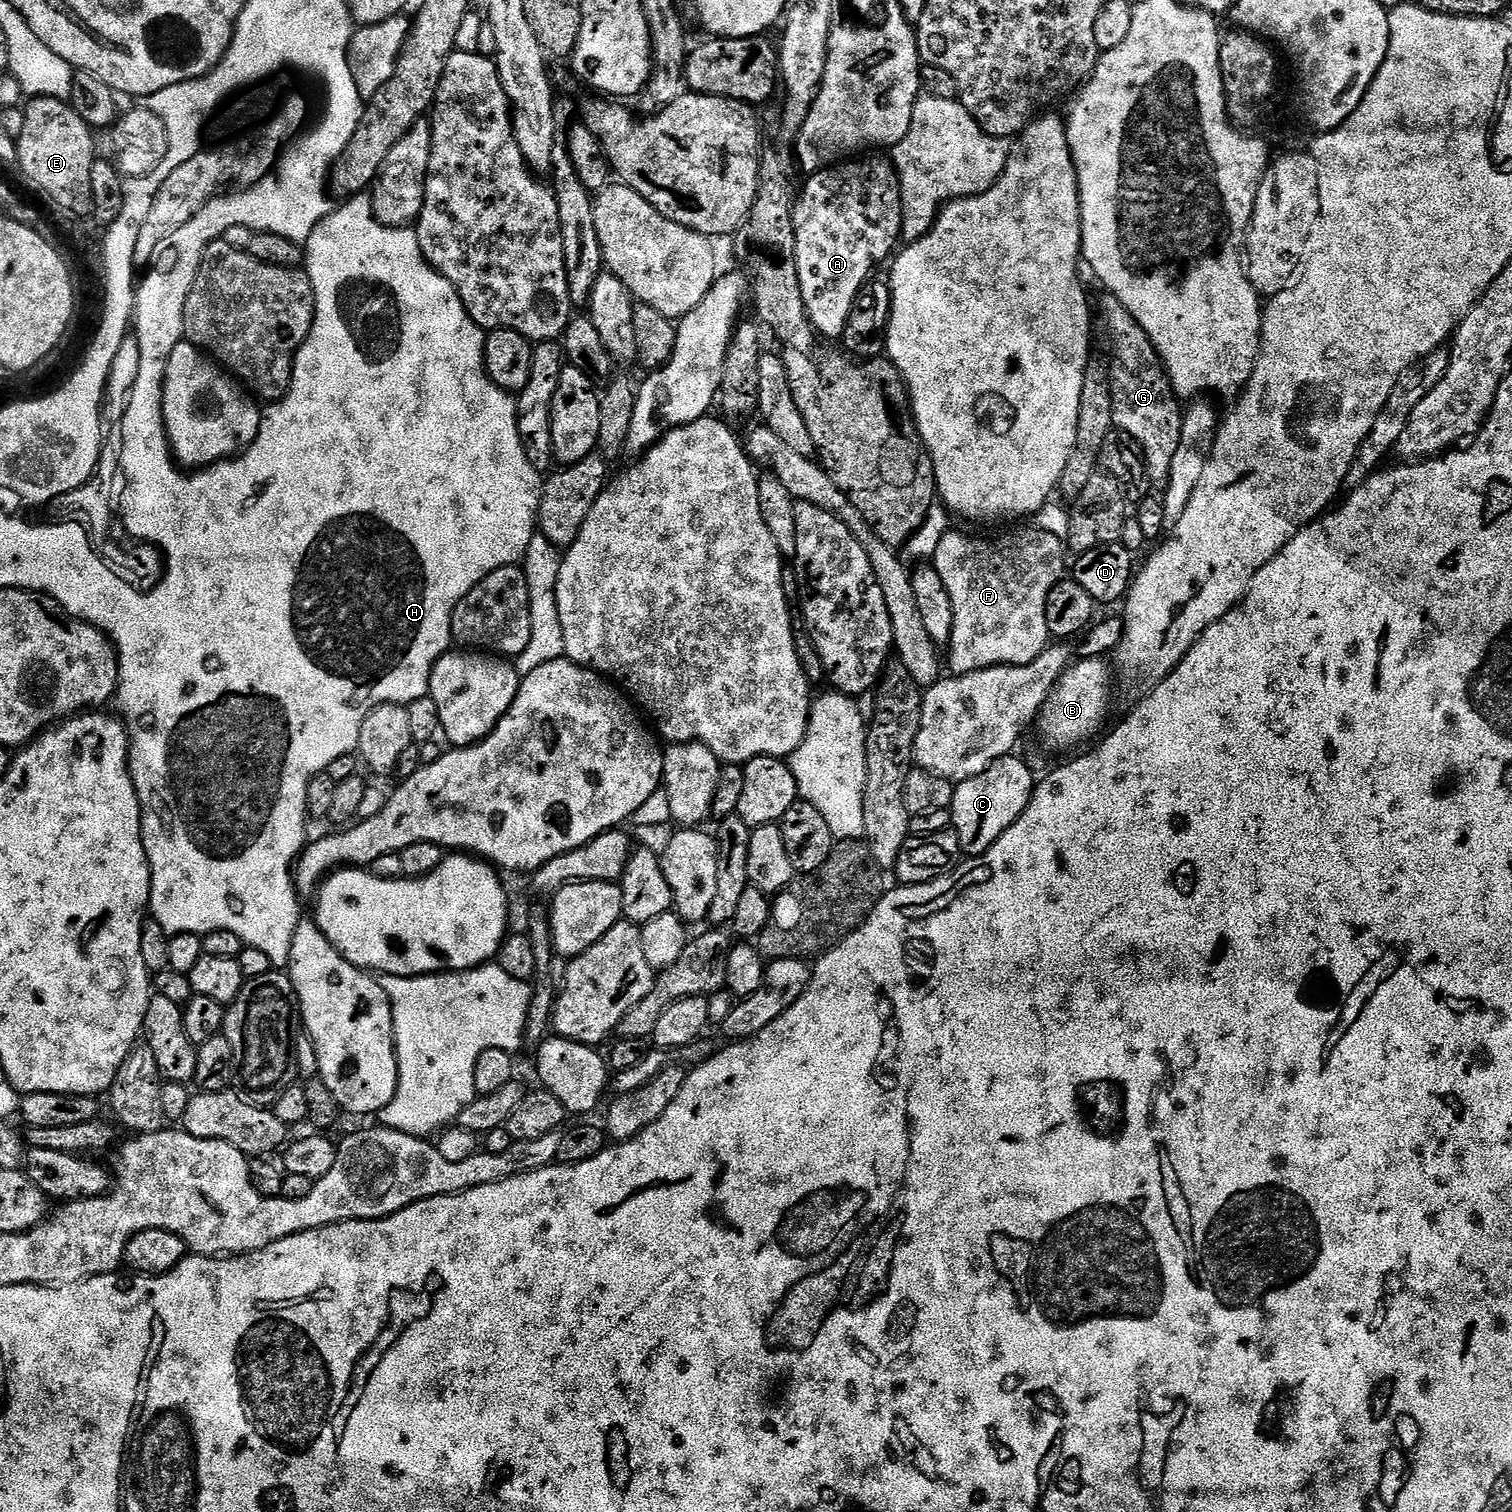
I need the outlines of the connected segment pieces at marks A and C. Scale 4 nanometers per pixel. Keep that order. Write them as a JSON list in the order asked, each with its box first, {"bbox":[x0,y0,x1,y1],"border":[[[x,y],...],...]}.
[{"bbox":[795,156,902,341],"border":[[[880,156],[852,158],[811,173],[795,201],[798,280],[809,322],[823,339],[839,341],[843,337],[850,310],[871,272],[893,255],[902,240],[900,175],[891,159]]]},{"bbox":[950,754,1034,857],"border":[[[1013,754],[996,760],[982,774],[969,780],[961,780],[955,785],[953,802],[950,807],[952,813],[951,827],[958,834],[960,851],[965,857],[980,856],[1012,823],[1026,810],[1032,801],[1034,779],[1032,772]]]}]

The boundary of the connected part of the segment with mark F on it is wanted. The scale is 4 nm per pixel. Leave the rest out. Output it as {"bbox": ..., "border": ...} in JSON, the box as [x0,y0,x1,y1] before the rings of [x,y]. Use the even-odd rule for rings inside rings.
{"bbox":[934,528,1066,676],"border":[[[1020,528],[1000,536],[996,544],[992,540],[979,540],[964,532],[949,530],[938,542],[934,567],[942,576],[953,606],[952,638],[946,645],[946,664],[958,676],[978,670],[997,668],[1003,664],[1022,666],[1034,662],[1050,643],[1046,626],[1046,598],[1059,580],[1065,579],[1064,552],[1066,544],[1052,532],[1040,528]]]}

